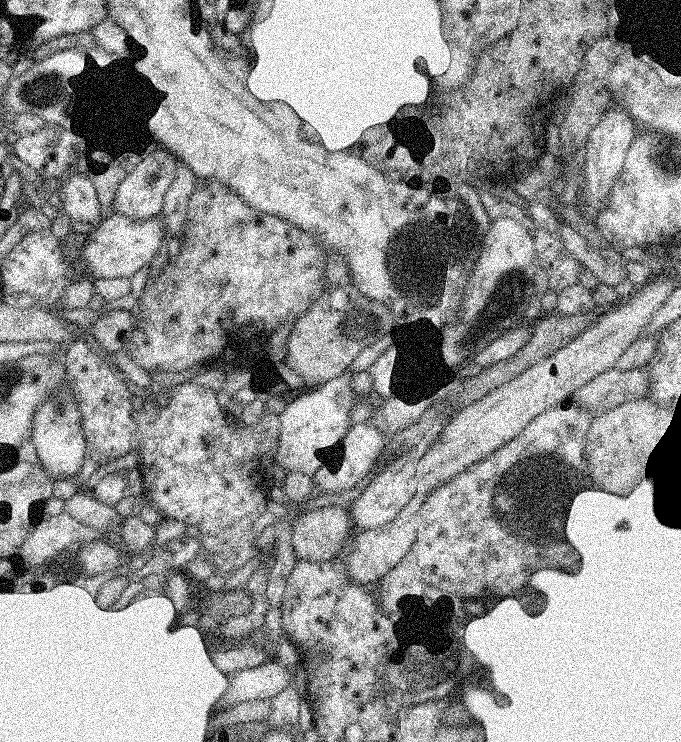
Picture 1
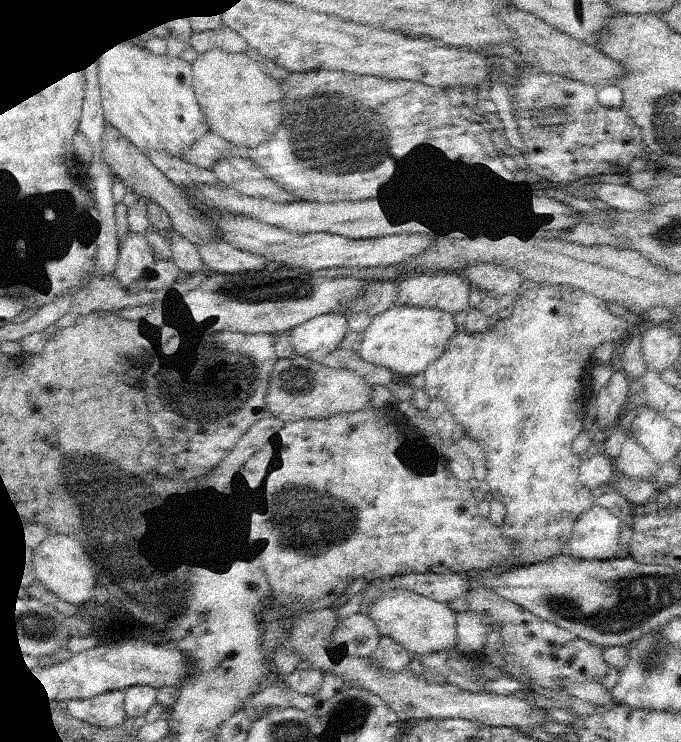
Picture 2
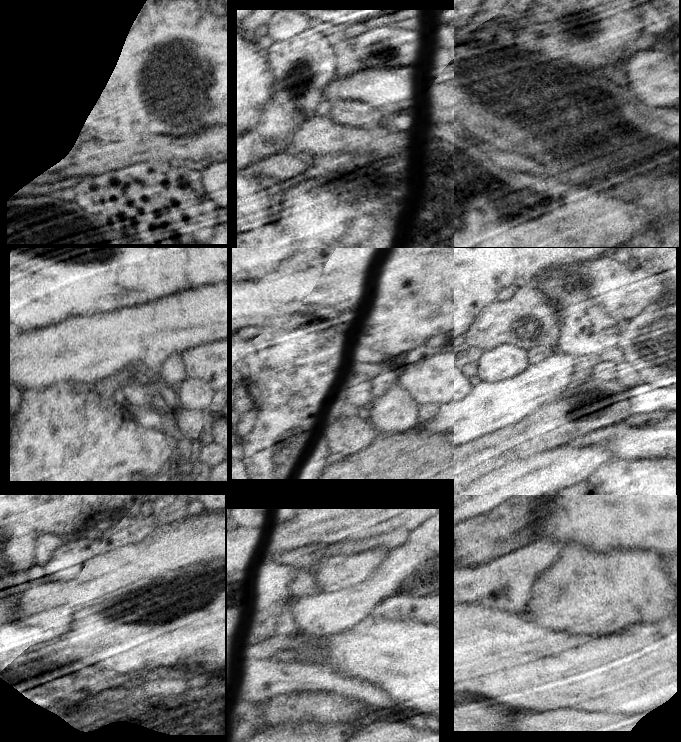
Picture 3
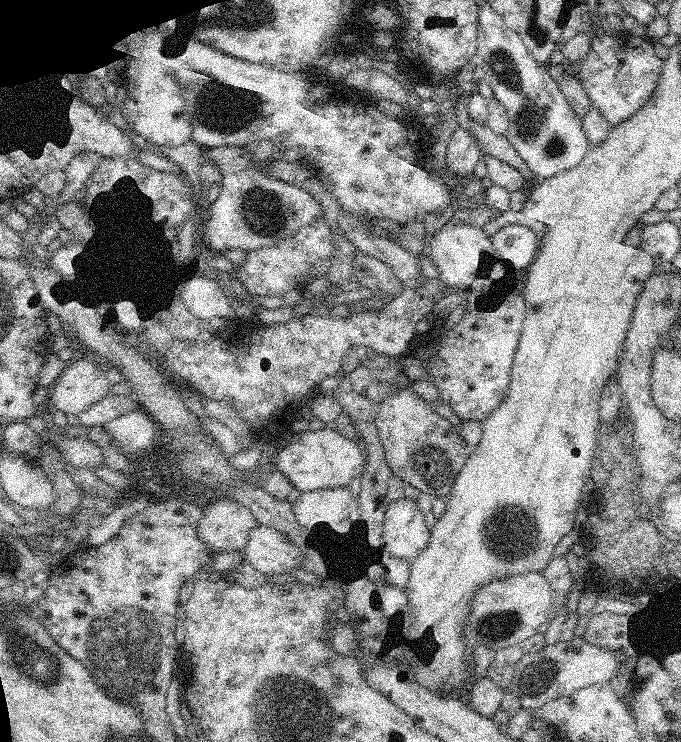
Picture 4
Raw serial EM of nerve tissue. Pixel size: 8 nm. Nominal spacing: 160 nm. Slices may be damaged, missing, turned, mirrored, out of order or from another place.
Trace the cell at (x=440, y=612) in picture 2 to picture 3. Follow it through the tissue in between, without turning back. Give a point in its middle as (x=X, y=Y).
(x=242, y=202)

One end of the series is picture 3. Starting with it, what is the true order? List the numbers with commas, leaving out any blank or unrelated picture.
3, 2, 1, 4

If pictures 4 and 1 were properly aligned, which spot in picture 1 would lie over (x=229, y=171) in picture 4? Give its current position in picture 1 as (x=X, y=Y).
(x=14, y=422)

